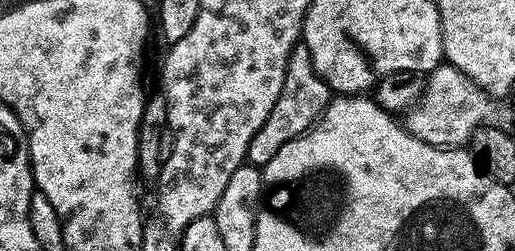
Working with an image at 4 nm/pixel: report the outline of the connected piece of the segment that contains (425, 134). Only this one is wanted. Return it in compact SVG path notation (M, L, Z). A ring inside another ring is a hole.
M444 63L434 73L429 74L424 95L419 99L417 105L405 114L404 127L416 139L437 149L465 150L473 142L476 134L491 124L490 116L494 113L494 104L495 102L484 90L476 87L476 83L472 83L472 79L468 79L468 75L464 75L464 71L456 71L456 67Z

